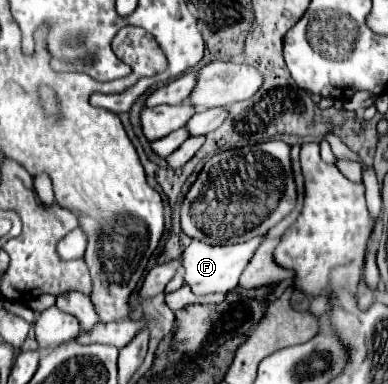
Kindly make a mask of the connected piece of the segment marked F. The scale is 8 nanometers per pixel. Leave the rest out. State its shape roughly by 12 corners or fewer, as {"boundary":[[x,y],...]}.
{"boundary":[[261,237],[239,245],[191,241],[183,283],[195,295],[237,287]]}

